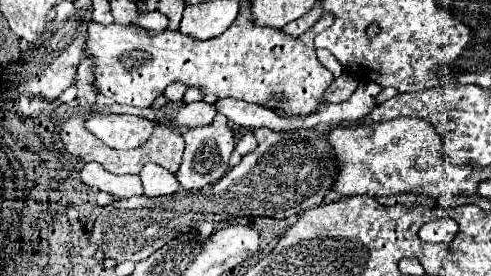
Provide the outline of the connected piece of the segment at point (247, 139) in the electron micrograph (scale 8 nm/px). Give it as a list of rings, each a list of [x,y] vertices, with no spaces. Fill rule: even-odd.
[[[249,131],[249,133],[245,133],[239,141],[237,141],[237,151],[241,153],[241,155],[245,155],[245,153],[249,153],[249,151],[253,151],[257,147],[257,141],[255,141],[255,137],[253,137],[253,133]]]

